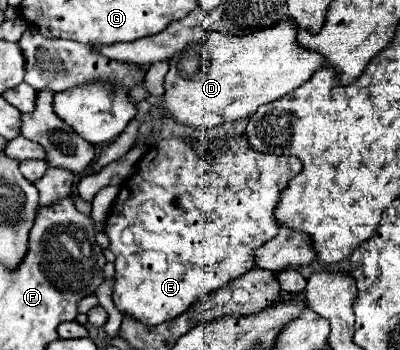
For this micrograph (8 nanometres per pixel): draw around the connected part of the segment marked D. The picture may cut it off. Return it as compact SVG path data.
M291 20L245 36L211 32L205 44L191 44L171 58L163 82L163 110L177 124L195 130L249 118L259 106L293 92L321 68L323 56L301 48L295 36L297 28Z

